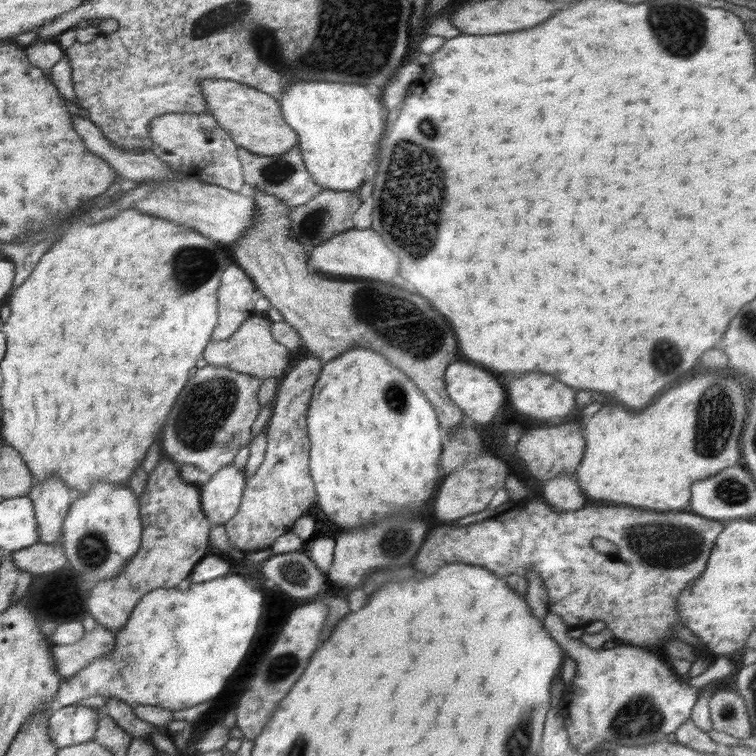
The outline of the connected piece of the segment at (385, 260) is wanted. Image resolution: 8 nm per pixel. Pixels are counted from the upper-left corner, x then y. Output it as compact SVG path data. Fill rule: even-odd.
M371 228L350 229L329 238L326 242L314 245L308 260L314 264L314 272L327 272L336 276L354 276L357 279L375 279L386 283L400 282L398 279L398 256L384 244L384 240Z

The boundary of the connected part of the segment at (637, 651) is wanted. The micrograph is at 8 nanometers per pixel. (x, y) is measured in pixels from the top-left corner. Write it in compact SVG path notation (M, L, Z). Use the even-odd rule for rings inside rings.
M547 612L544 616L543 625L548 629L549 634L555 642L565 651L565 654L578 663L577 671L574 674L574 681L566 687L566 708L560 714L564 716L564 726L570 734L570 744L580 744L586 736L594 736L598 742L614 742L622 746L644 746L662 739L673 733L689 716L700 690L713 680L726 678L736 672L736 664L726 657L715 658L704 673L696 677L684 678L684 673L678 673L672 668L666 657L655 655L644 647L630 644L618 644L617 647L604 649L591 649L580 639L568 636L568 626L558 614Z

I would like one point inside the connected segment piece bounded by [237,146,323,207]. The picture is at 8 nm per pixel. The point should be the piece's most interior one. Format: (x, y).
(285, 176)

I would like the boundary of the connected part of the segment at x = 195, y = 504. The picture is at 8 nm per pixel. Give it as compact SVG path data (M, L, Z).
M162 457L154 470L148 473L146 487L139 499L139 515L143 526L139 549L115 577L97 582L90 592L87 602L90 614L95 618L98 625L109 628L112 636L118 636L117 632L121 629L121 626L126 624L134 607L145 594L160 587L174 588L185 584L194 567L200 562L200 559L206 556L206 550L209 546L208 534L212 526L202 512L197 484L184 481L180 476L179 467L180 465L174 460Z

